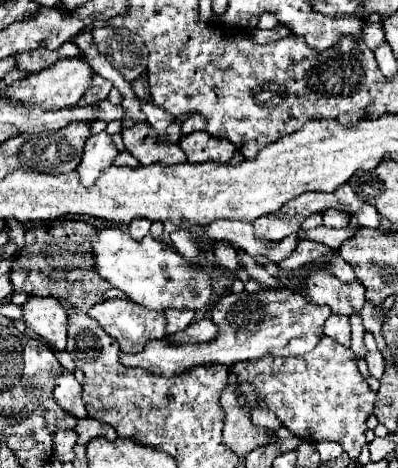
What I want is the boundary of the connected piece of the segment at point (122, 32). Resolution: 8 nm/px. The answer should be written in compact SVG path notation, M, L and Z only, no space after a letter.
M101 27L93 29L93 39L97 49L129 83L145 73L149 49L137 33L125 27Z

